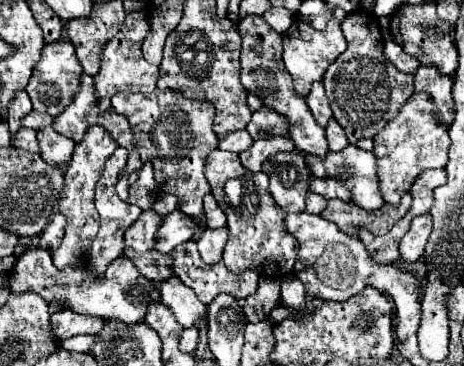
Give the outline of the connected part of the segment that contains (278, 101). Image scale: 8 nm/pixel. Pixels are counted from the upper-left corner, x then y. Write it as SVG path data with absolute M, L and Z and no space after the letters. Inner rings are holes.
M247 16L237 24L237 30L243 38L243 50L241 50L241 84L247 92L257 94L263 98L267 108L273 108L275 112L287 116L291 120L291 140L299 150L305 154L327 154L327 138L325 130L315 122L309 106L305 104L305 98L297 96L293 90L293 80L287 74L281 54L281 34L275 32L261 16Z

